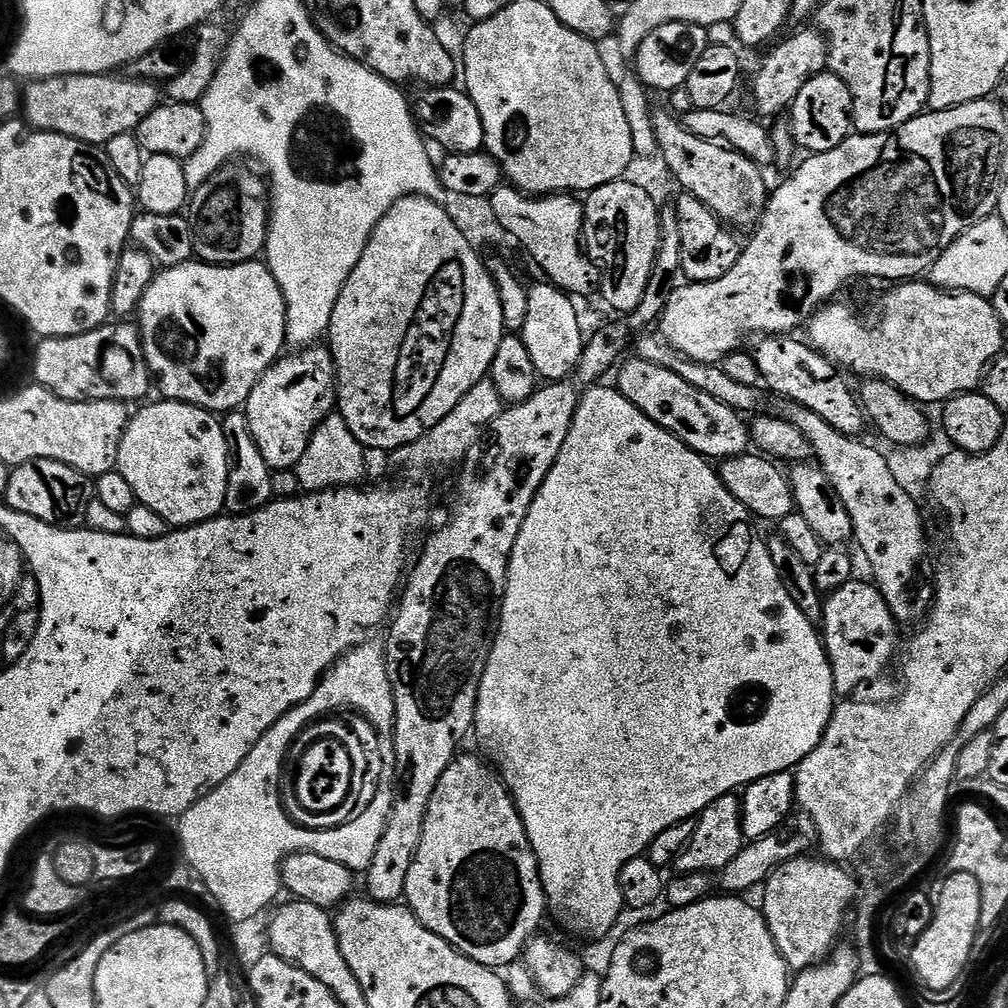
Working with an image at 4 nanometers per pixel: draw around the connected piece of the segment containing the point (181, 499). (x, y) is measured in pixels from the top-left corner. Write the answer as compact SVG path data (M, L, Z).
M161 399L159 403L145 403L145 408L129 419L118 446L116 468L122 478L130 482L137 501L166 518L169 526L176 530L195 528L197 524L215 520L224 512L229 465L224 425L206 408L184 404L180 400Z

